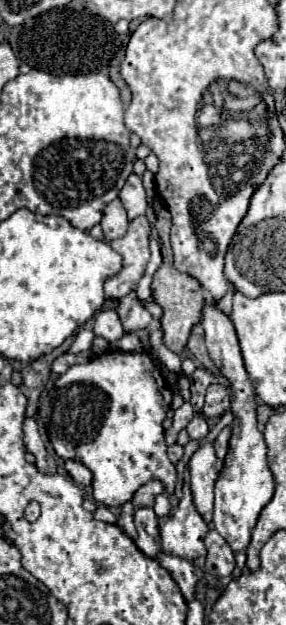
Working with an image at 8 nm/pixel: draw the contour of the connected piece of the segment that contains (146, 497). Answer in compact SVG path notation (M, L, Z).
M151 480L151 482L143 484L143 486L135 492L135 496L133 496L131 502L133 502L135 508L139 508L139 506L153 506L155 496L157 496L157 494L163 494L163 492L165 492L163 482L159 482L159 480Z

